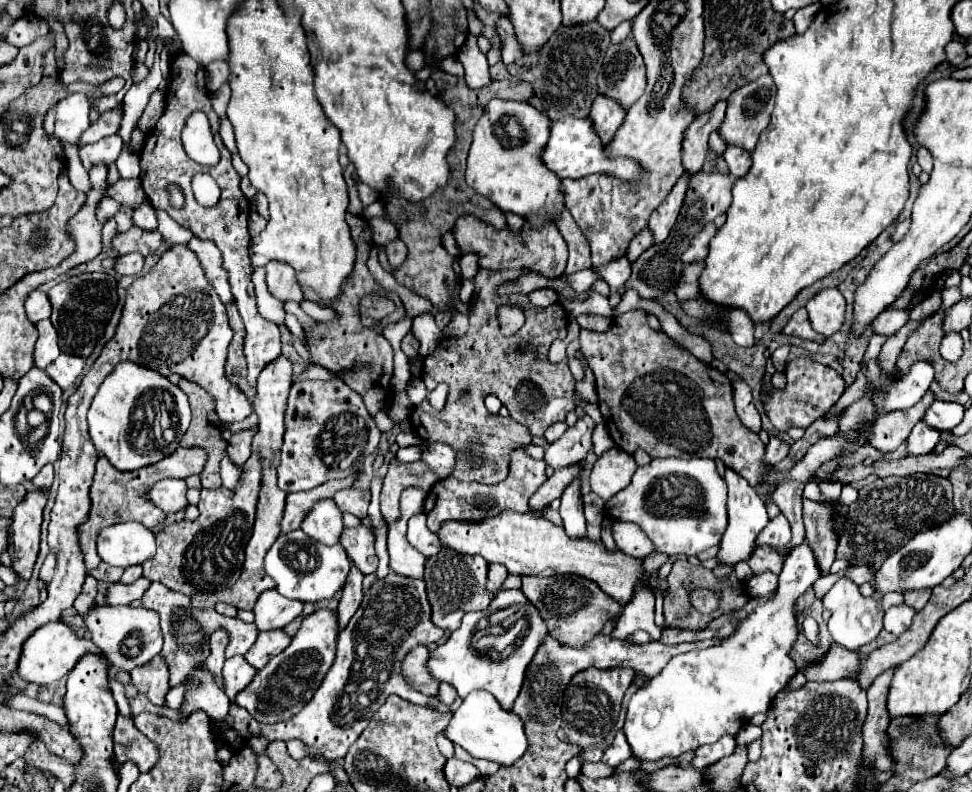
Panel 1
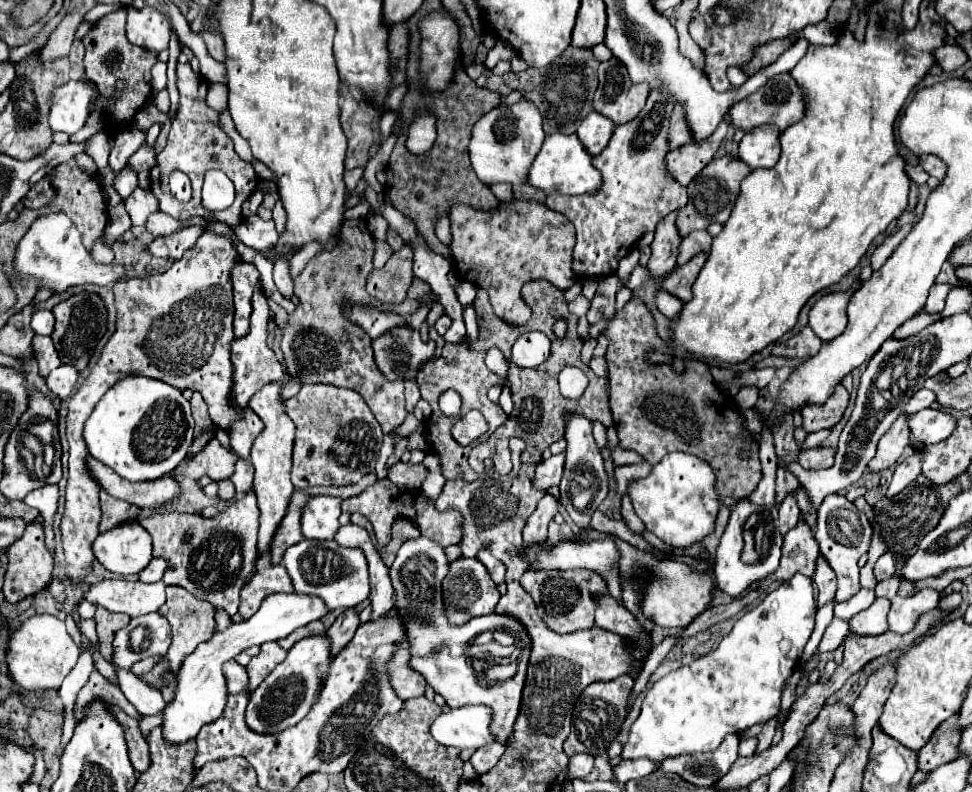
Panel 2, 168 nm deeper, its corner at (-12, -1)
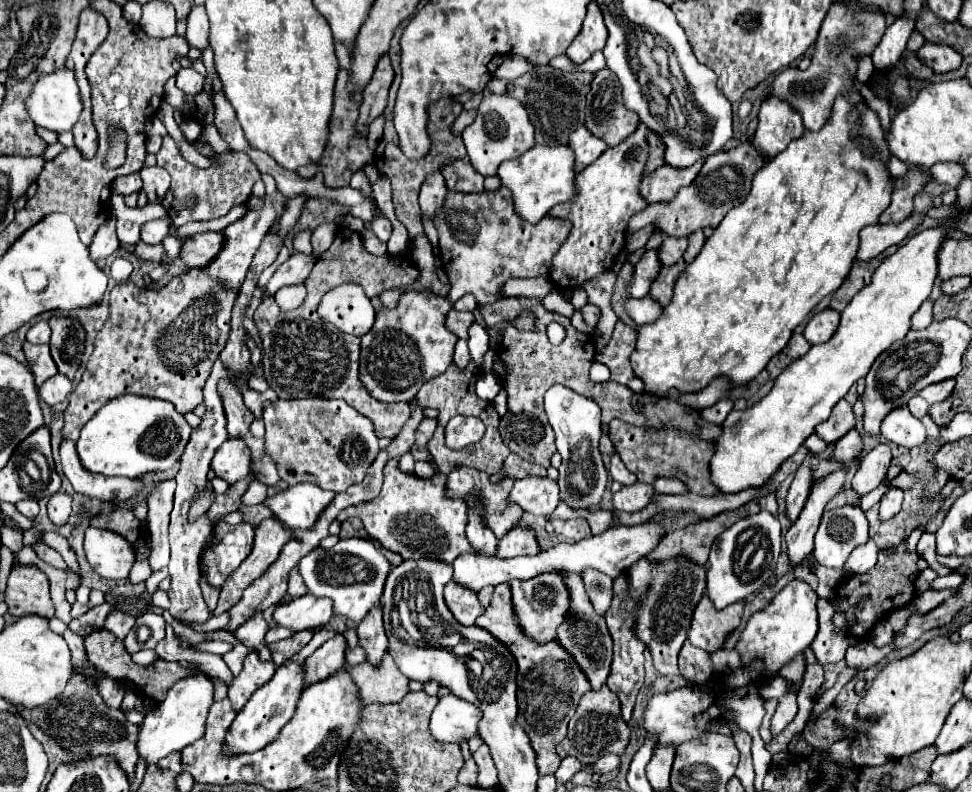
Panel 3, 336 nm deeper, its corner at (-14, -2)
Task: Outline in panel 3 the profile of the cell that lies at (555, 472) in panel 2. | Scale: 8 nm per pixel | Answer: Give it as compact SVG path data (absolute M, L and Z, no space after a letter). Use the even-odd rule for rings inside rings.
M526 476L518 480L510 492L510 500L520 504L526 512L532 514L552 514L560 502L558 484L552 478Z

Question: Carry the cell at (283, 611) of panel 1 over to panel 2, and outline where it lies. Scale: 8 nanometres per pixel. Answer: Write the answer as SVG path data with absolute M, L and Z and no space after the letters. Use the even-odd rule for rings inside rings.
M274 593L268 595L260 609L246 621L234 623L224 631L216 631L206 643L200 643L194 653L190 653L176 675L174 699L166 703L162 711L162 735L170 745L182 745L190 739L196 739L198 731L218 719L226 705L226 679L222 673L222 665L234 659L240 651L262 645L266 641L278 641L288 637L298 627L304 627L312 621L322 619L328 613L328 607L316 595L298 595L298 593Z

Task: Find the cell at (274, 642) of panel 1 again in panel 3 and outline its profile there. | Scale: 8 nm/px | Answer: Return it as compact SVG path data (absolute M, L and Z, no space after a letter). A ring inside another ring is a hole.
M250 652L242 672L228 686L228 698L232 700L232 706L236 710L244 708L244 704L250 700L254 690L264 686L274 676L274 670L276 670L276 664L272 660L270 662L260 660L258 652Z

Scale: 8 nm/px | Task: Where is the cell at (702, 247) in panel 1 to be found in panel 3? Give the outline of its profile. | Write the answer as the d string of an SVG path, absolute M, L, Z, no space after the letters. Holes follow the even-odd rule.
M664 236L664 242L660 246L660 262L664 266L672 266L676 264L682 254L686 252L688 248L688 238L670 238L670 236Z

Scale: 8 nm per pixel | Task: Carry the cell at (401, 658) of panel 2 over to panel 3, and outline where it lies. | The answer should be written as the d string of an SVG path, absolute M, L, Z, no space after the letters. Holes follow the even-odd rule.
M390 654L384 656L380 666L362 662L358 666L352 666L350 672L352 680L360 688L360 698L364 706L370 706L374 702L400 702L408 694L410 680L396 668L396 662Z

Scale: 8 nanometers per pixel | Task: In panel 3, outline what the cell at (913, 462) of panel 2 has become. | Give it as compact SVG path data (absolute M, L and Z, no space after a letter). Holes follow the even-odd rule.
M890 488L880 500L880 520L892 518L900 510L902 498L904 498L904 490L902 488Z

